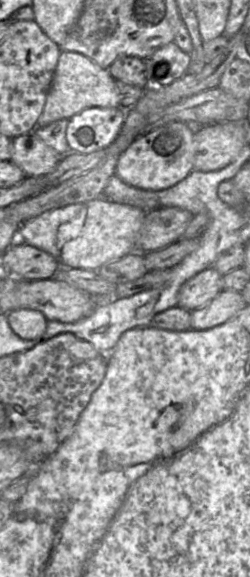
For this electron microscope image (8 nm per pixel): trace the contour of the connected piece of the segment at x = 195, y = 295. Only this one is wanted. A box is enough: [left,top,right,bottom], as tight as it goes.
[178,266,223,311]

